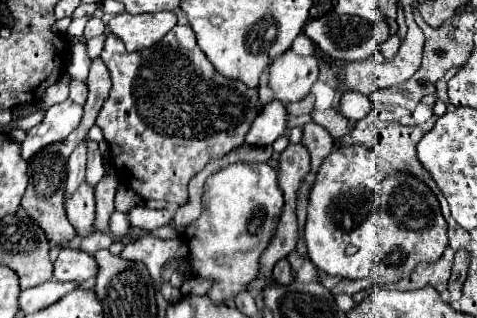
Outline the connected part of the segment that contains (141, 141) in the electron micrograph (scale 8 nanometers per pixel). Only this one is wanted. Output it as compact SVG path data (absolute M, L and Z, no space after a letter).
M176 25L162 41L134 53L128 53L114 33L108 33L100 57L110 71L112 91L96 125L110 145L118 179L142 195L142 199L162 199L178 205L186 203L188 181L212 159L224 157L234 147L240 147L256 113L260 113L256 89L216 73L208 57L196 45L196 35L190 25Z

